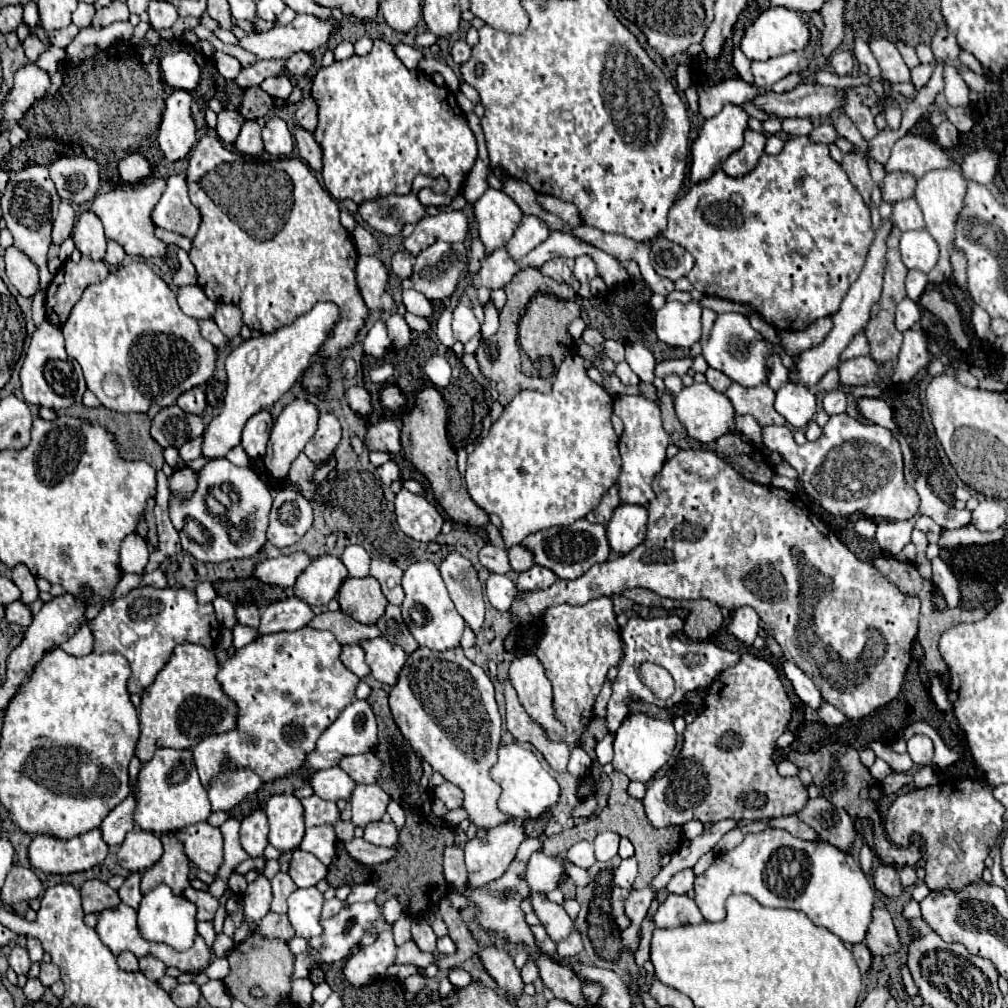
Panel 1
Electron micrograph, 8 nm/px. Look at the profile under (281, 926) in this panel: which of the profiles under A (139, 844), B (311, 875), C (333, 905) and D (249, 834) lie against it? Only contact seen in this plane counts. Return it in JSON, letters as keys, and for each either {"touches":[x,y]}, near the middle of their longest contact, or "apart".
{"A":"apart","B":"apart","C":"apart","D":"apart"}

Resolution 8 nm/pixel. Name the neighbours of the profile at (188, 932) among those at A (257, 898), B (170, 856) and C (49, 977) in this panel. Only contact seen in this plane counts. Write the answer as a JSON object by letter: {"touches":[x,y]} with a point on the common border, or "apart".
{"A":"apart","B":{"touches":[164,884]},"C":"apart"}

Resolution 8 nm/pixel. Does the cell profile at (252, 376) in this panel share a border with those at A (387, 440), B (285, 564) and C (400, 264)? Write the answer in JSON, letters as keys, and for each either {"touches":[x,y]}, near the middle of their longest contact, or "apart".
{"A":"apart","B":"apart","C":"apart"}

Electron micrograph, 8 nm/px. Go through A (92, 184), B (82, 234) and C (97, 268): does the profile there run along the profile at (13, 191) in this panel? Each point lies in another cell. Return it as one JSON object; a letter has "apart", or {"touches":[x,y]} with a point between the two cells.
{"A":{"touches":[53,183]},"B":"apart","C":{"touches":[50,283]}}

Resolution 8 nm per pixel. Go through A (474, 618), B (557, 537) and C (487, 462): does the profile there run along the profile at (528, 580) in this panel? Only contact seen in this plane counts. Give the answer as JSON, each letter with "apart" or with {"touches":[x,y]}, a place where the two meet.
{"A":"apart","B":{"touches":[547,568]},"C":"apart"}

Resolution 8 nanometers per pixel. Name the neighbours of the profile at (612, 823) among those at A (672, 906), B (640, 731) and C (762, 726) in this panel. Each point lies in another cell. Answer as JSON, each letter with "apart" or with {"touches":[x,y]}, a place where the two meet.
{"A":"apart","B":{"touches":[623,773]},"C":{"touches":[652,823]}}

